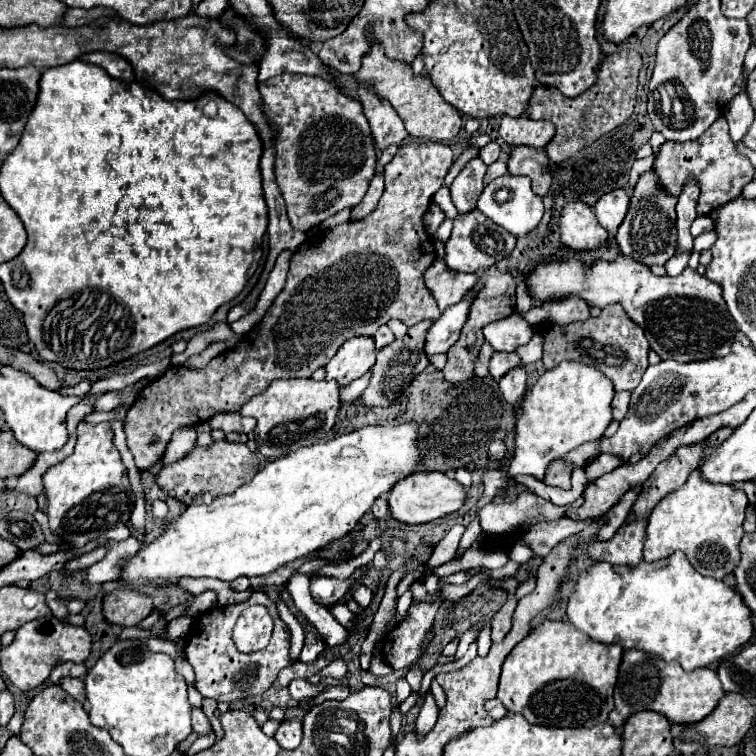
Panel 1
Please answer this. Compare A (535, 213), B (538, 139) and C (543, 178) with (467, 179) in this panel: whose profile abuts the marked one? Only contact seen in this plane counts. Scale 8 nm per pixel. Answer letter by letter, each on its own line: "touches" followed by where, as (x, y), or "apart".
A: touches (479, 196)
B: apart
C: apart

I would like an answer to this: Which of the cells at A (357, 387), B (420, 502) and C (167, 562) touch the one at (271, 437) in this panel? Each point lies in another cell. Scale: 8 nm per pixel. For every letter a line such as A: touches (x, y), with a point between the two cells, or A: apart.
A: touches (339, 394)
B: apart
C: touches (298, 449)

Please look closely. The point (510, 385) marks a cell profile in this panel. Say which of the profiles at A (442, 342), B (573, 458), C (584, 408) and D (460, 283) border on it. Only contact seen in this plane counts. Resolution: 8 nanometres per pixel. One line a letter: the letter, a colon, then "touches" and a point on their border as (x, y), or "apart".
A: apart
B: apart
C: touches (523, 397)
D: apart

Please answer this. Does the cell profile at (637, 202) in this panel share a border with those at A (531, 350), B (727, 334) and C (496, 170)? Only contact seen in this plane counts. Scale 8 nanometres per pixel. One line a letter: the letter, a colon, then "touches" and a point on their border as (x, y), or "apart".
A: apart
B: touches (635, 259)
C: apart

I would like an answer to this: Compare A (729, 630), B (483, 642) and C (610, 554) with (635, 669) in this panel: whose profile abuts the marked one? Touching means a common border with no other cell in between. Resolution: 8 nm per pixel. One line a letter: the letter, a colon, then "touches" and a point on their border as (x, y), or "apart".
A: touches (668, 662)
B: apart
C: apart

